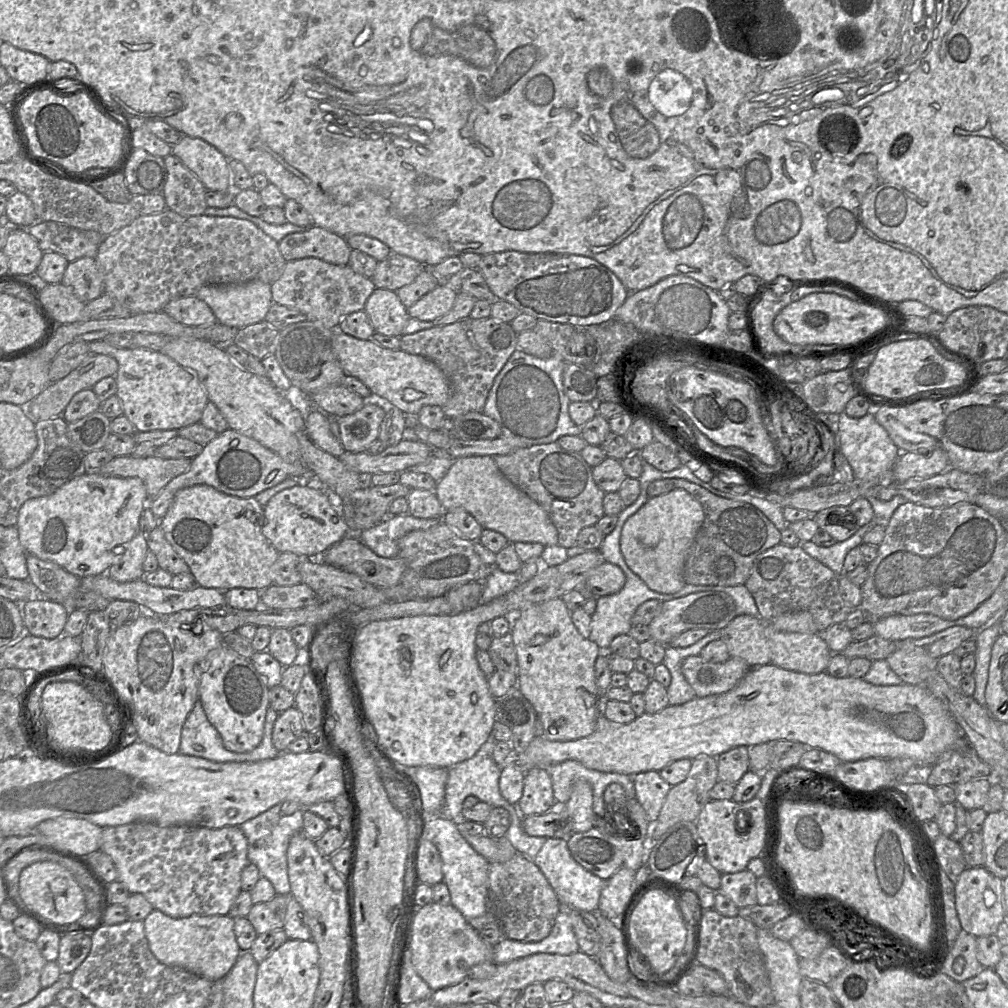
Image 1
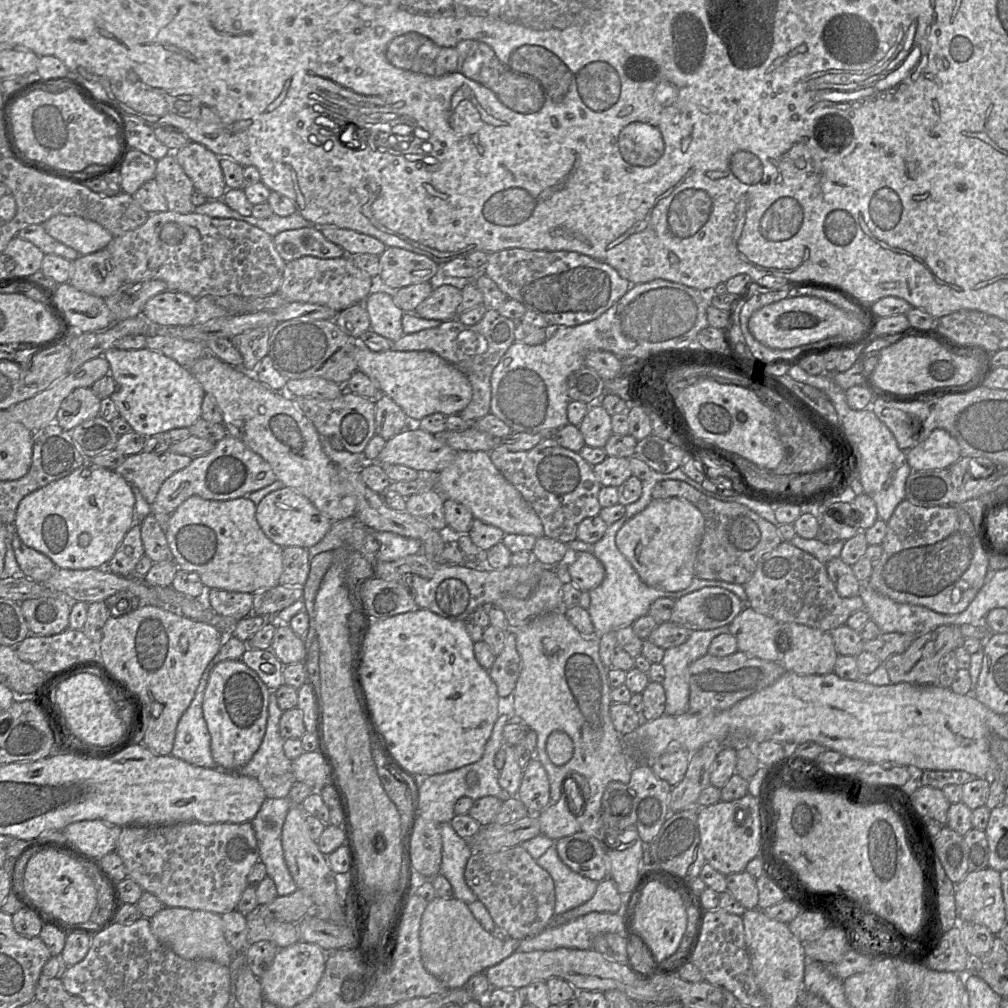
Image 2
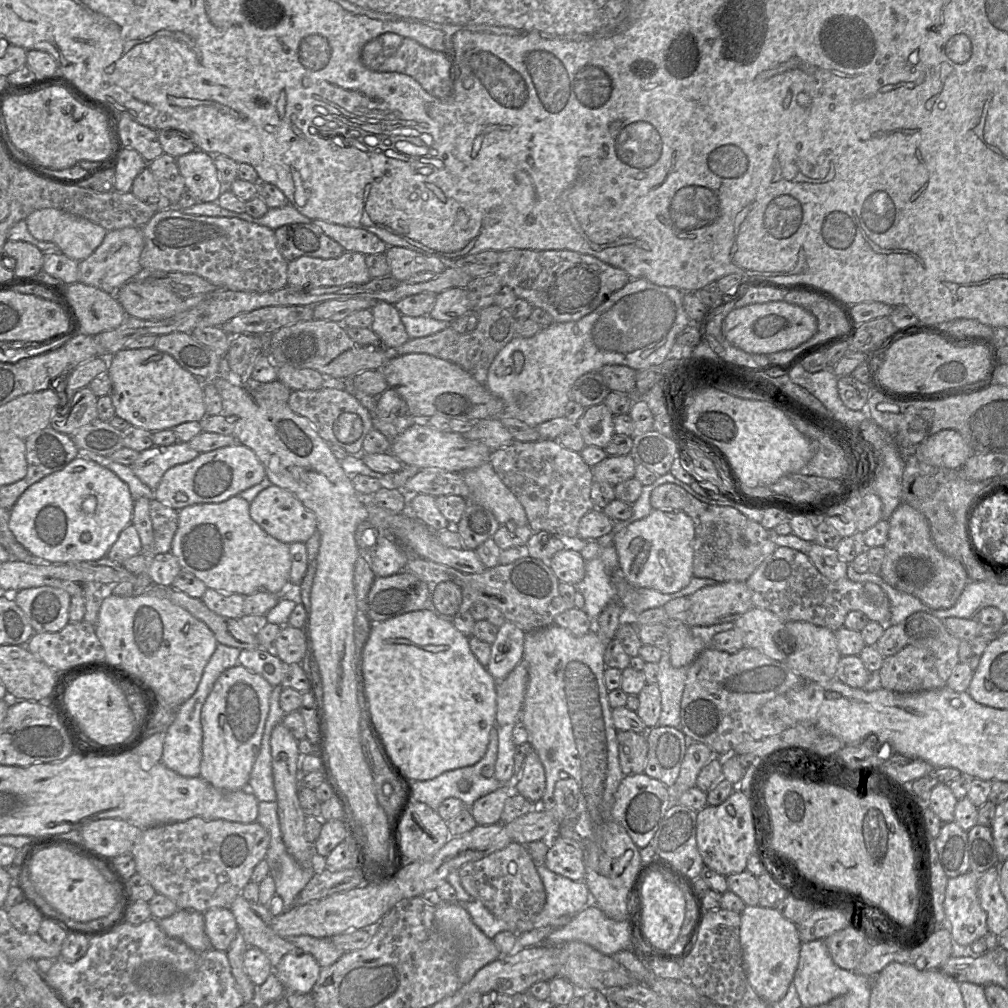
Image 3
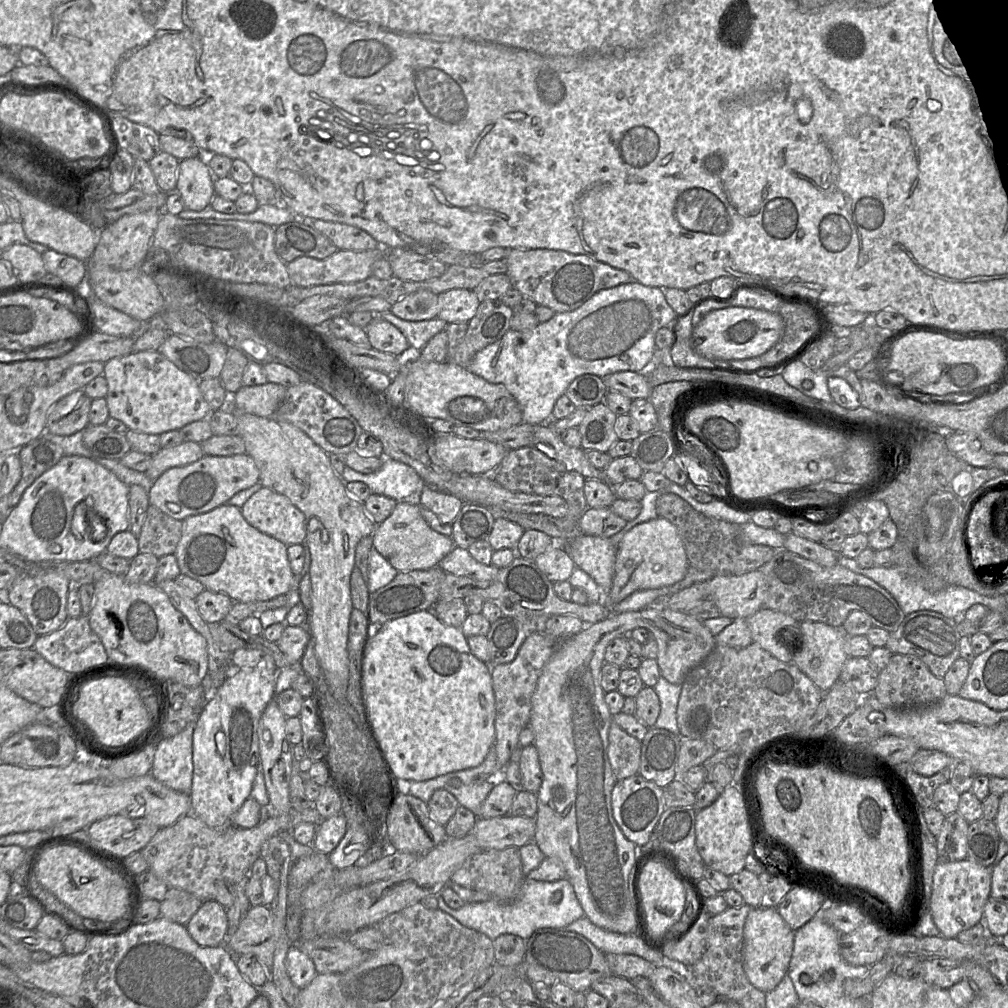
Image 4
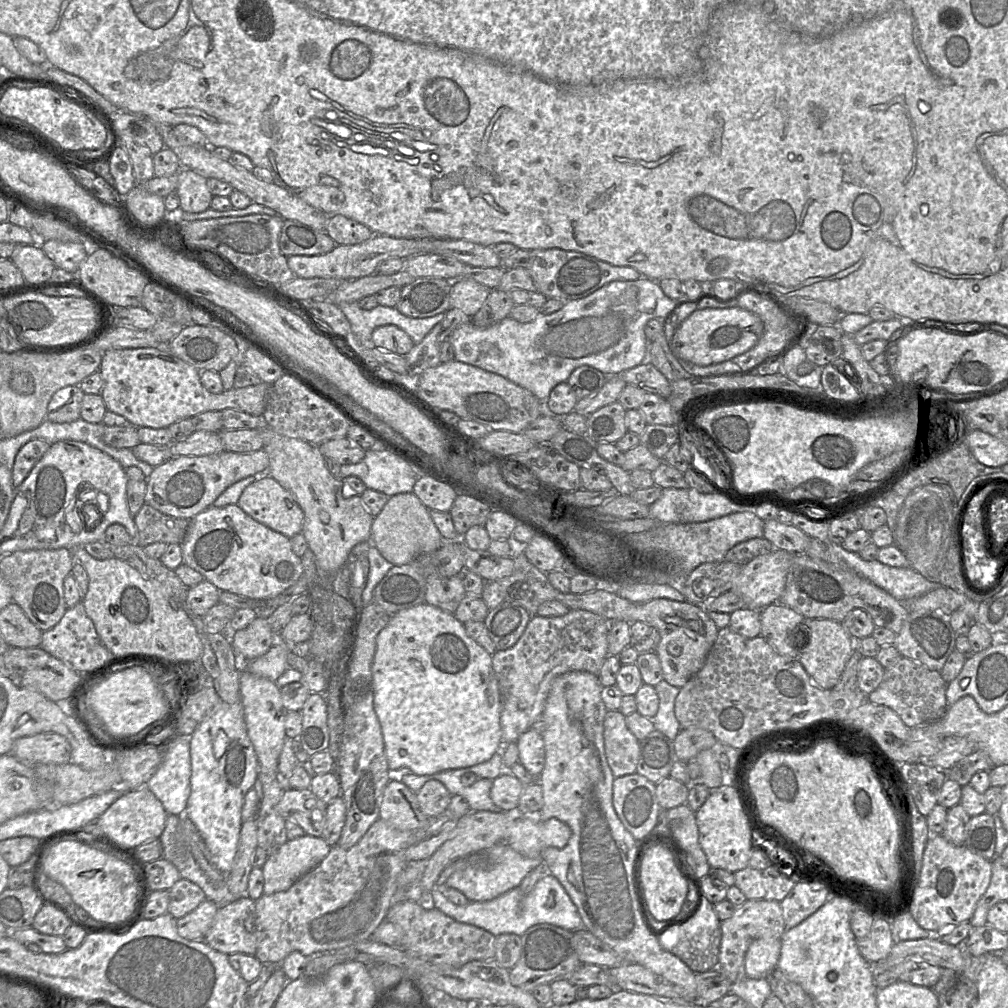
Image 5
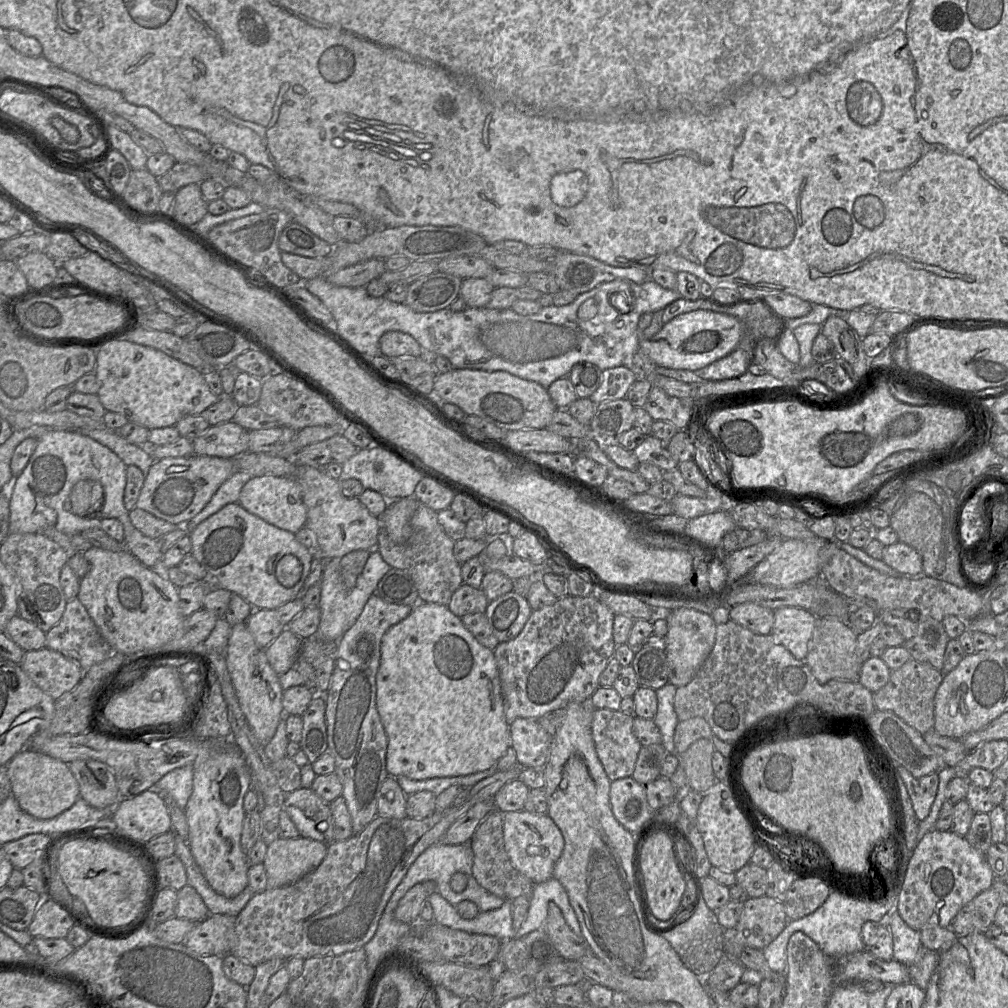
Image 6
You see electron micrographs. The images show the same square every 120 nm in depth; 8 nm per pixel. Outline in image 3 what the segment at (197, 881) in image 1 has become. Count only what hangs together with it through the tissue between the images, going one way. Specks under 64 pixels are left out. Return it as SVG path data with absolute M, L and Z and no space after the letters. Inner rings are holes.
M193 817L183 822L141 829L131 855L136 864L136 873L146 879L158 894L163 894L176 903L179 909L204 913L211 908L229 908L244 887L251 881L256 865L265 859L270 835L258 822L243 824L227 820L205 820Z

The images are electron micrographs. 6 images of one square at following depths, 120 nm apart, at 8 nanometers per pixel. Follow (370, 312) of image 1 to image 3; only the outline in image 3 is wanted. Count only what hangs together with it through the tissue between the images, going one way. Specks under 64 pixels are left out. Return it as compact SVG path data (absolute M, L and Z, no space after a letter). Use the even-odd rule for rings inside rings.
M377 301L371 312L373 322L370 329L378 335L384 348L395 350L410 339L401 322L401 313L393 304Z

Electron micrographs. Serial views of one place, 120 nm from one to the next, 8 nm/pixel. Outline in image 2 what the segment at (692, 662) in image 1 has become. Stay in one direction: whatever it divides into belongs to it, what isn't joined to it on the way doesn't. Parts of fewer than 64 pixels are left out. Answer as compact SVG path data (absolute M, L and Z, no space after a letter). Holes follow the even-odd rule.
M740 650L725 657L707 653L689 666L688 712L708 715L728 710L741 700L772 685L785 672L785 668L778 662L763 660Z

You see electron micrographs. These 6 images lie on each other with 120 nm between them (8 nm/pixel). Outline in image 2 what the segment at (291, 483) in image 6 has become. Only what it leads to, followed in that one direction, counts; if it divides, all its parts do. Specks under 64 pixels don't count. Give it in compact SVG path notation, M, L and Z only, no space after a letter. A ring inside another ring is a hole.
M287 487L273 491L262 499L257 505L256 520L264 534L282 548L302 547L309 549L327 534L333 524L308 498Z

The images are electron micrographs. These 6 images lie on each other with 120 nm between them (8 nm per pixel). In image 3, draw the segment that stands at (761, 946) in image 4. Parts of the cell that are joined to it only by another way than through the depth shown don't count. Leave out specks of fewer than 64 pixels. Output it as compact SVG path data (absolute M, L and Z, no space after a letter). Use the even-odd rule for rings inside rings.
M759 905L745 906L740 915L740 945L747 979L759 997L768 1004L776 1003L786 995L798 966L802 944L798 927L792 921L784 918L776 908L764 908Z

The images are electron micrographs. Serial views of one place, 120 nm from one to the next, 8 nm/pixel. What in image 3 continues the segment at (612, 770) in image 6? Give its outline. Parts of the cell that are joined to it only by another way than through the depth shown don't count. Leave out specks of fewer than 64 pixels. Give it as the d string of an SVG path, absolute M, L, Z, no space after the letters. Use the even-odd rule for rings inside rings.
M617 731L619 764L625 776L644 772L648 744L645 734L633 731Z

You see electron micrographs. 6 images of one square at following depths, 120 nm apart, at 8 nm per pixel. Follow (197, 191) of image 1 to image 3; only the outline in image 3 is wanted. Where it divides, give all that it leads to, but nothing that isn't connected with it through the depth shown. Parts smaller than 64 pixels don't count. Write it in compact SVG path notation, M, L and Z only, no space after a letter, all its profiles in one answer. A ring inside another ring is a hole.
M163 153L148 164L161 192L177 206L181 194L186 189L182 175L177 167L176 158Z

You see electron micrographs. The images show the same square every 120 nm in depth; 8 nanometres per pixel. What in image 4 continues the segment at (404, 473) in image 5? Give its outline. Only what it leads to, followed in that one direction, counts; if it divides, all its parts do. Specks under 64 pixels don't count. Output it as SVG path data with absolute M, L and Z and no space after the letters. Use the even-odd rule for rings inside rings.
M384 458L380 469L370 474L363 474L345 466L342 480L345 483L363 482L372 493L387 496L397 502L416 500L417 494L425 485L423 479L412 467L391 458Z

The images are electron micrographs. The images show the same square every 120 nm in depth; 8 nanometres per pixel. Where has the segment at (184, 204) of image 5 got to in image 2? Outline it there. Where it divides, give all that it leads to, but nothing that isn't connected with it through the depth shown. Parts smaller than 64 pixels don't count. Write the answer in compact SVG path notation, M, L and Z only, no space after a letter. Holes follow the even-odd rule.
M193 141L172 153L175 154L176 160L191 179L194 190L204 194L208 201L222 199L227 186L218 155L204 145Z

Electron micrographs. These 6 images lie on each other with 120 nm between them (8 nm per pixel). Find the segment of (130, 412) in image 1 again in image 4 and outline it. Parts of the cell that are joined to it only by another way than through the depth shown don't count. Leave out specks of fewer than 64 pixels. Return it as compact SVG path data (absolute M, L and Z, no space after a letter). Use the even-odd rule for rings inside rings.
M158 350L131 352L125 356L112 358L104 364L103 375L108 383L106 401L109 416L123 422L130 430L160 435L206 419L211 413L211 408L200 391L198 381L180 370Z

